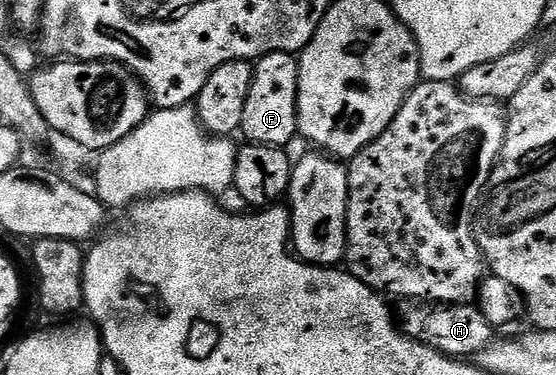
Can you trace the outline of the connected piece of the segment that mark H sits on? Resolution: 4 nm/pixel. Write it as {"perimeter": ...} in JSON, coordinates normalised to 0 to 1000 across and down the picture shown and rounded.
{"perimeter":[[[728,805],[719,819],[721,824],[710,832],[710,843],[725,893],[761,923],[775,923],[775,933],[793,939],[799,949],[847,955],[869,933],[876,933],[876,923],[883,923],[890,904],[887,864],[876,859],[876,848],[865,835],[865,824],[856,808]]]}

